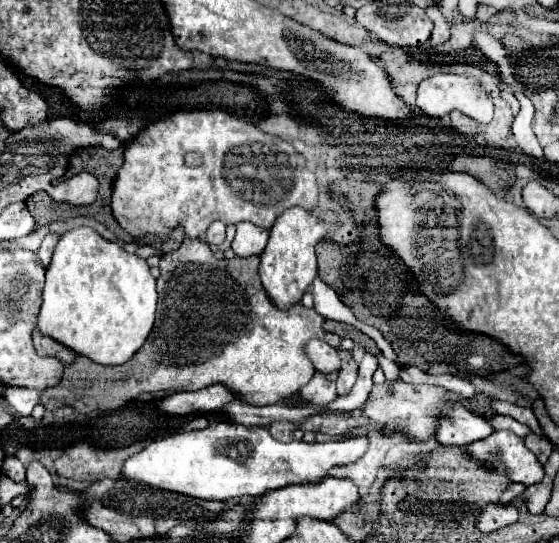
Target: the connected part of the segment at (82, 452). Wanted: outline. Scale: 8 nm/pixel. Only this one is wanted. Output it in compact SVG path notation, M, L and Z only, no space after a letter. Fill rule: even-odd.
M76 443L56 459L56 471L60 477L72 477L78 481L98 481L102 477L116 479L122 475L122 461L142 447L142 443L134 443L122 449L94 449L92 445Z

